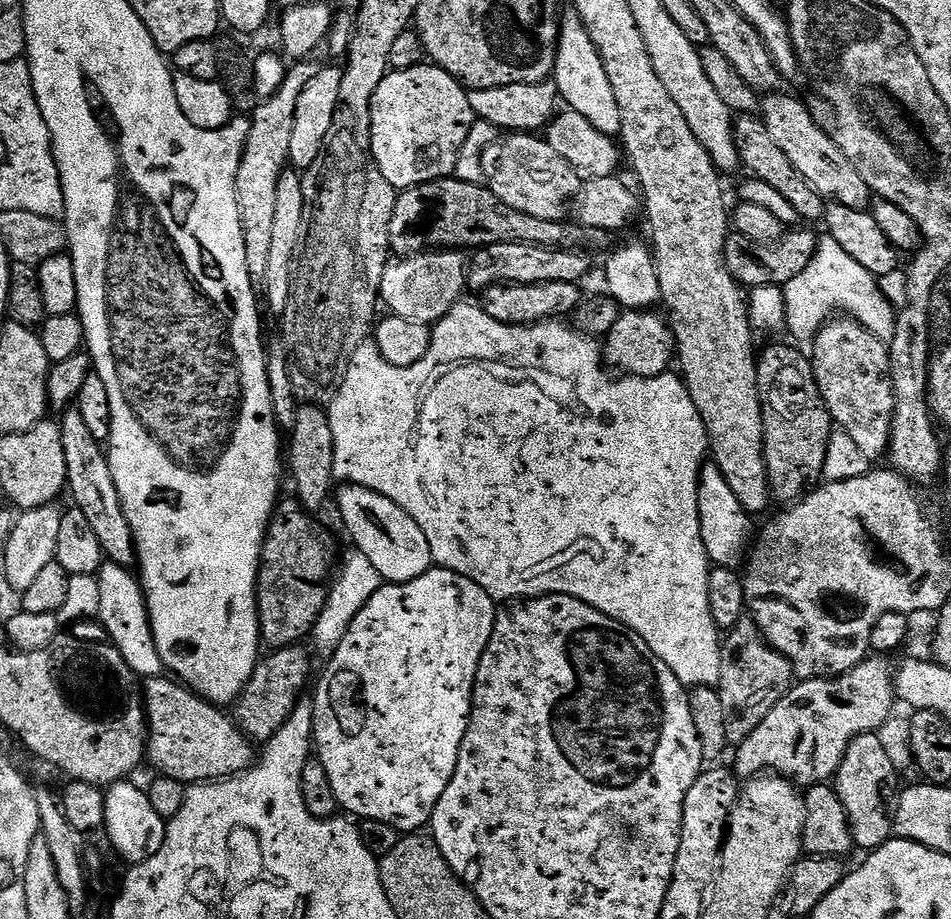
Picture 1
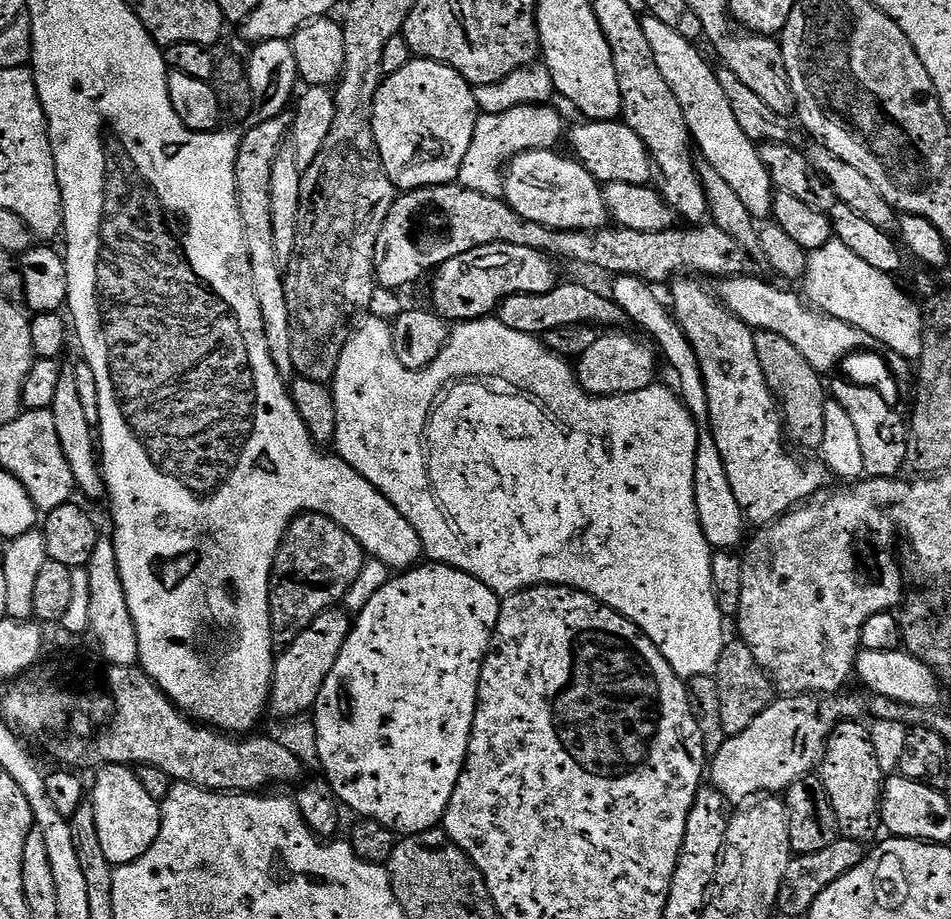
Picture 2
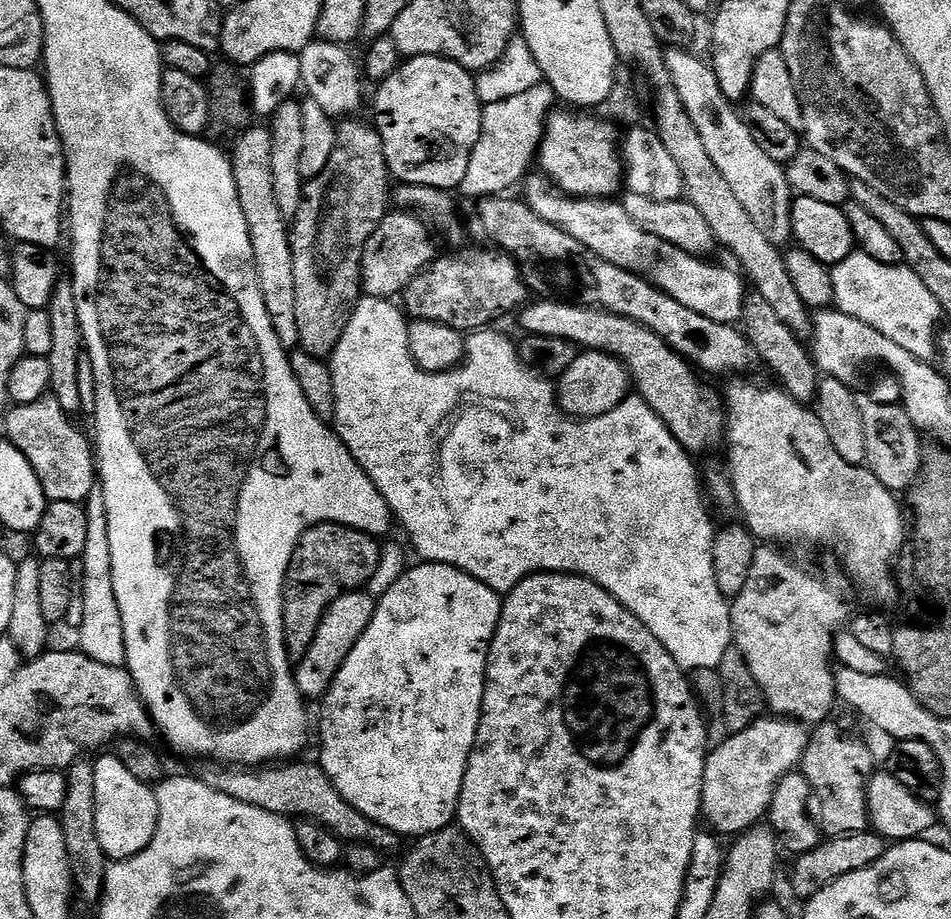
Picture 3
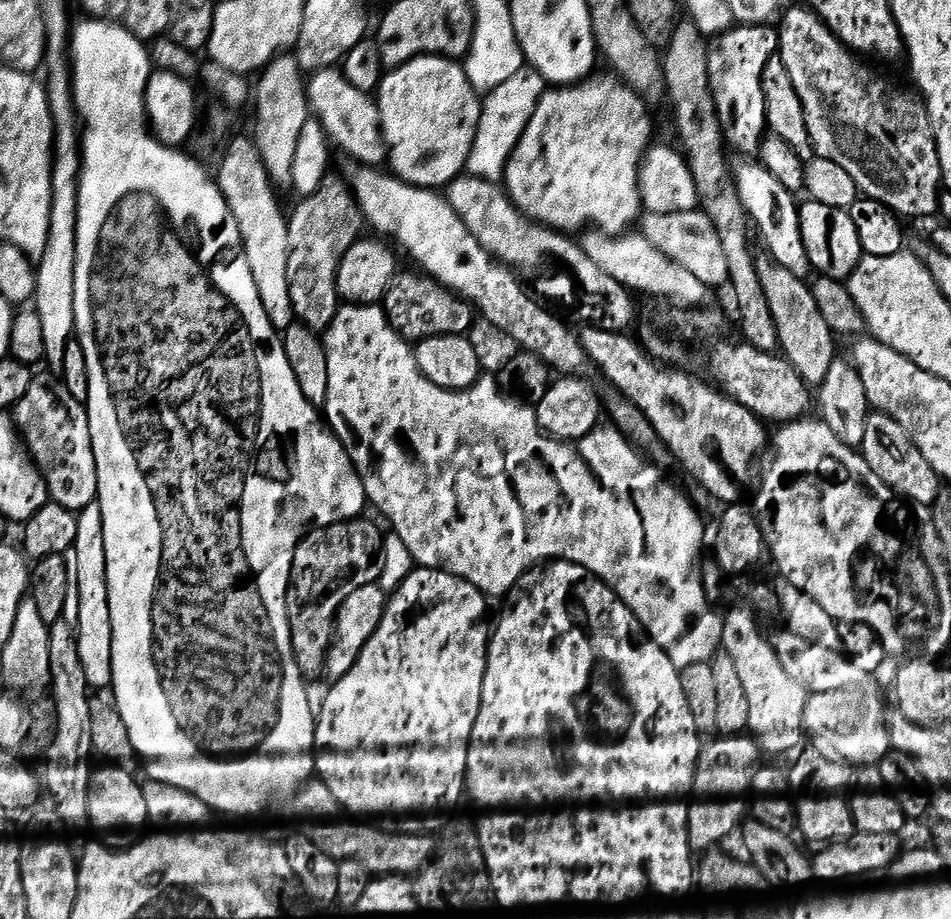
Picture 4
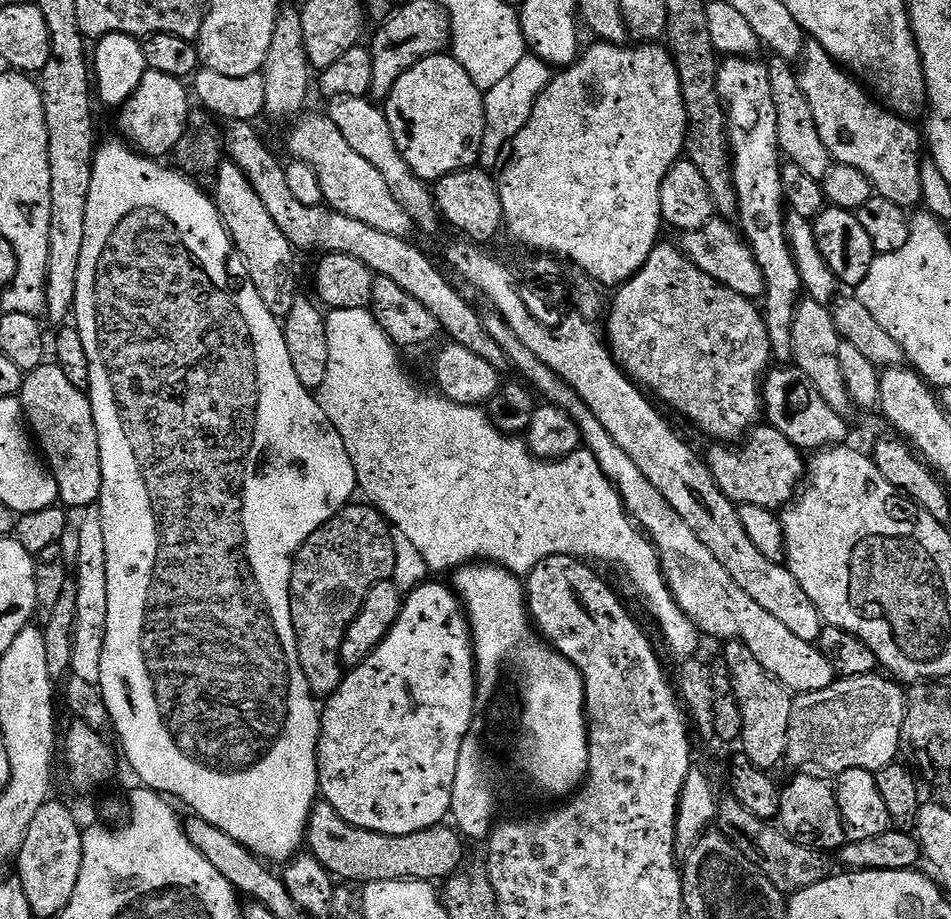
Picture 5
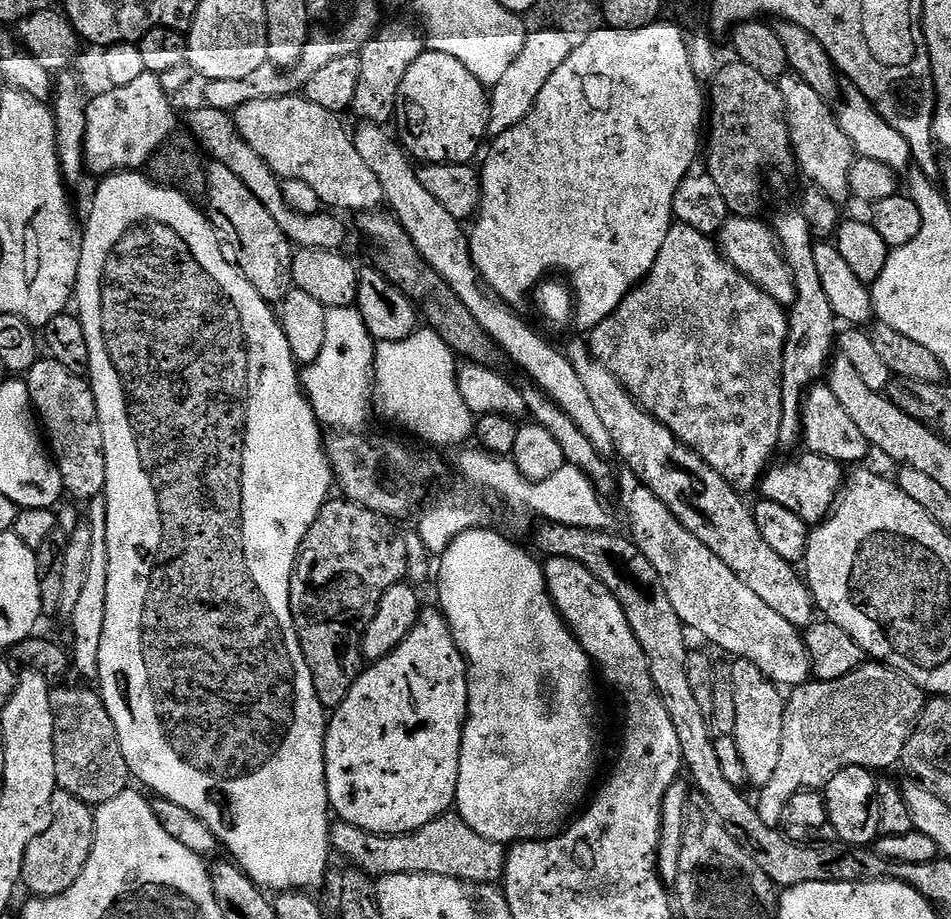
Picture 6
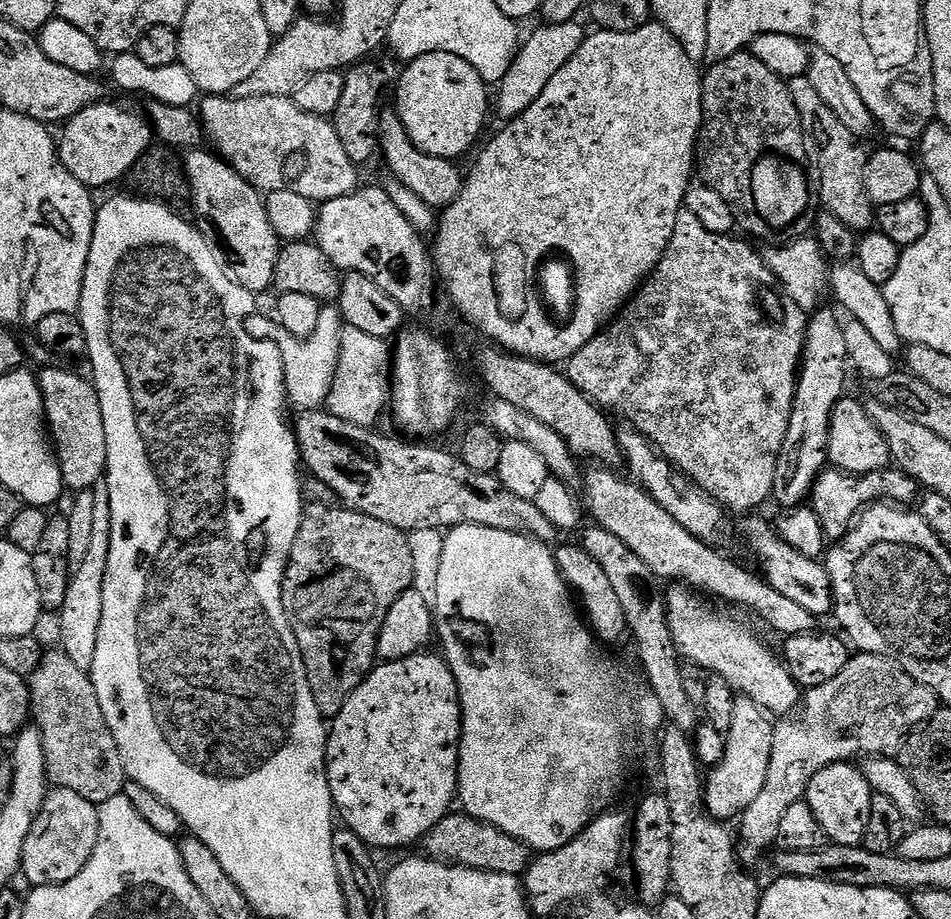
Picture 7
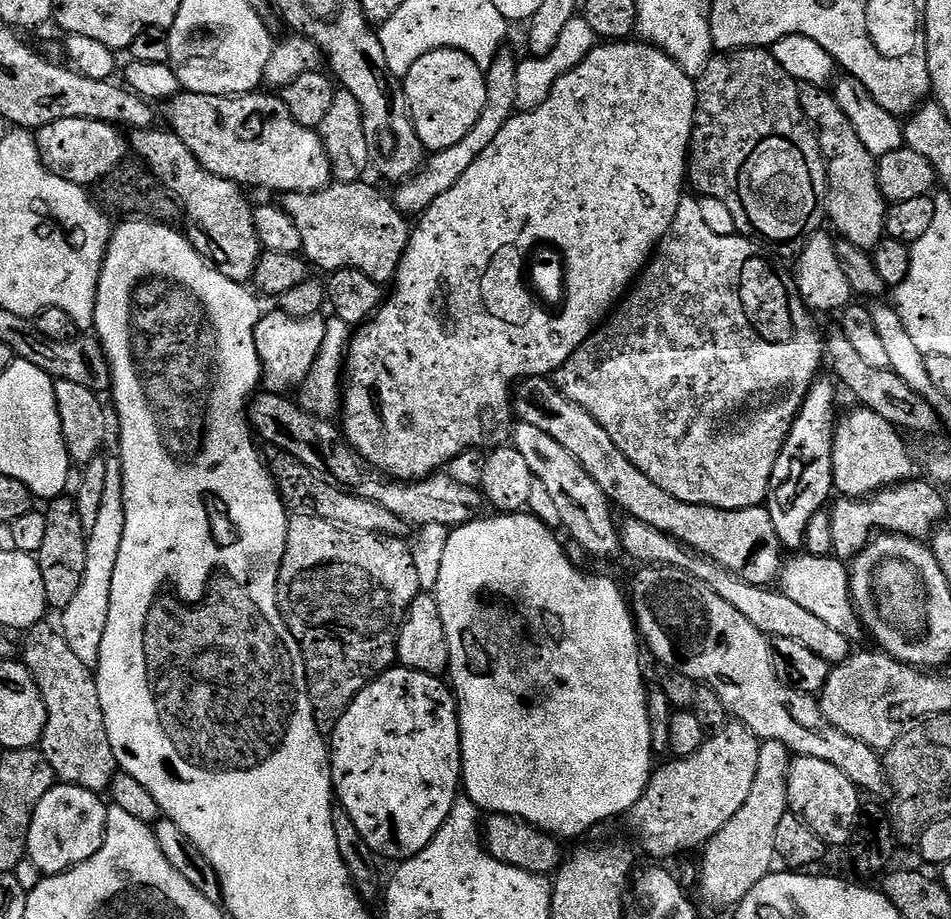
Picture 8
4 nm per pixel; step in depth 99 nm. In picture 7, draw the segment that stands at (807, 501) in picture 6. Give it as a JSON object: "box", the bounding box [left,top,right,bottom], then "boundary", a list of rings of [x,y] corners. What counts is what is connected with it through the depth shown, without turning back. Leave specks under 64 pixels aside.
{"box":[810,466,918,541],"boundary":[[[889,466],[881,472],[867,472],[861,476],[853,476],[839,468],[829,467],[820,473],[814,482],[810,497],[810,507],[818,514],[818,522],[822,522],[825,541],[842,540],[853,526],[857,516],[865,508],[877,502],[895,502],[900,506],[908,506],[917,499],[918,485],[910,474],[900,468]]]}

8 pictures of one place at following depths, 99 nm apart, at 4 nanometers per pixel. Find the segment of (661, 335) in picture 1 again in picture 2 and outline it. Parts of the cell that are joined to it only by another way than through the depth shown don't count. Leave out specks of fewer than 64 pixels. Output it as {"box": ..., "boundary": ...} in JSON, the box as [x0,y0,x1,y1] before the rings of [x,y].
{"box":[574,330,658,396],"boundary":[[[608,330],[603,334],[597,335],[594,346],[590,346],[590,350],[586,350],[586,354],[582,354],[578,358],[578,366],[575,365],[574,371],[579,387],[583,388],[589,396],[621,396],[622,394],[630,394],[638,390],[646,390],[650,385],[657,383],[656,376],[656,360],[658,364],[658,352],[655,347],[647,339],[641,338],[639,335],[631,336],[630,333],[624,332],[628,330]]]}

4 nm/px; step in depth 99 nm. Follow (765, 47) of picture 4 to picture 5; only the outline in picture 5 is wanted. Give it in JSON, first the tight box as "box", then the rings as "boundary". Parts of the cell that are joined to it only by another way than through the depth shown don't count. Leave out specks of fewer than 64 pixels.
{"box":[717,56,805,362],"boundary":[[[729,56],[719,61],[720,69],[717,74],[717,90],[723,103],[726,105],[727,124],[728,124],[728,142],[731,149],[731,165],[732,178],[736,185],[737,192],[737,206],[739,208],[738,227],[746,237],[752,253],[754,254],[758,266],[764,274],[765,293],[762,297],[762,311],[764,313],[764,321],[768,326],[768,333],[770,334],[770,342],[772,343],[772,355],[777,361],[788,362],[793,359],[794,353],[792,351],[792,331],[794,330],[794,318],[796,317],[796,308],[800,305],[802,293],[805,291],[804,282],[798,272],[796,259],[792,253],[792,244],[788,241],[788,225],[786,223],[786,201],[784,199],[784,187],[782,186],[782,174],[780,169],[782,167],[782,153],[780,151],[780,143],[778,142],[778,114],[774,110],[774,98],[770,90],[770,78],[768,77],[768,64],[762,62],[759,64],[759,59],[749,58],[746,56]]]}

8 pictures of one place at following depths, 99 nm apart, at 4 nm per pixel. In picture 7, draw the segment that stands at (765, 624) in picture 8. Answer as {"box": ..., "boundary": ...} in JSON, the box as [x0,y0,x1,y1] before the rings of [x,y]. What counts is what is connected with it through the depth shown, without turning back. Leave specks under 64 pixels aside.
{"box":[582,466,818,638],"boundary":[[[592,466],[592,469],[587,472],[588,469],[582,476],[584,496],[588,499],[588,508],[592,511],[593,518],[596,519],[593,520],[595,527],[610,530],[610,534],[615,534],[625,546],[630,546],[630,550],[634,550],[634,554],[638,554],[638,558],[642,558],[642,562],[646,562],[648,569],[661,581],[685,582],[698,590],[706,588],[712,595],[718,596],[730,604],[737,604],[738,607],[745,608],[746,611],[753,612],[756,616],[761,616],[774,631],[781,632],[781,637],[784,638],[812,634],[817,631],[818,620],[817,617],[810,614],[810,610],[798,606],[798,602],[793,602],[791,598],[778,594],[778,590],[774,590],[774,586],[770,586],[767,580],[761,578],[757,573],[756,577],[750,569],[735,564],[728,556],[723,556],[719,552],[721,550],[719,547],[706,544],[694,534],[690,534],[690,530],[686,530],[686,526],[682,526],[682,522],[677,522],[671,514],[666,514],[666,510],[662,510],[662,506],[658,506],[658,502],[654,502],[651,494],[645,492],[627,475],[619,476],[619,471],[603,466]]]}

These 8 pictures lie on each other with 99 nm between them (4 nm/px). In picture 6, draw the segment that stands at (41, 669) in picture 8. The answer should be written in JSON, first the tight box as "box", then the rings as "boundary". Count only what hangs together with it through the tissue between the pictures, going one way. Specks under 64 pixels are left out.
{"box":[50,686,130,806],"boundary":[[[56,686],[52,688],[52,697],[50,698],[50,710],[54,714],[54,766],[56,767],[56,786],[59,791],[70,794],[74,798],[78,798],[82,803],[89,806],[95,806],[102,802],[110,802],[110,798],[122,794],[122,790],[130,787],[130,773],[128,770],[128,763],[120,749],[118,742],[118,734],[114,730],[114,722],[110,718],[110,714],[104,705],[104,699],[100,697],[99,691],[88,688],[60,688],[64,686]]]}

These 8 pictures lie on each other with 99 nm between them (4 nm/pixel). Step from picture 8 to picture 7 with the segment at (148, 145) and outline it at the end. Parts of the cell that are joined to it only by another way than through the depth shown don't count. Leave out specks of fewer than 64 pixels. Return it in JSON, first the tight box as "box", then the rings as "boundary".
{"box":[182,147,282,294],"boundary":[[[203,147],[193,148],[182,156],[184,173],[188,175],[192,190],[194,212],[204,219],[199,221],[198,227],[205,234],[216,235],[220,239],[219,247],[228,251],[227,263],[231,265],[232,279],[247,292],[261,294],[273,287],[274,266],[282,247],[280,237],[274,234],[274,226],[270,226],[265,197],[250,182],[243,180],[225,160],[221,160],[215,151],[204,151]]]}

